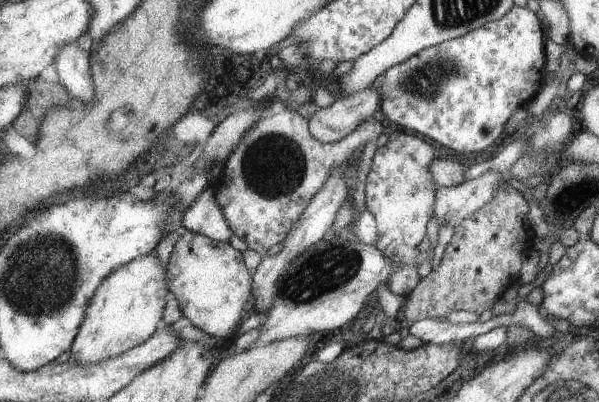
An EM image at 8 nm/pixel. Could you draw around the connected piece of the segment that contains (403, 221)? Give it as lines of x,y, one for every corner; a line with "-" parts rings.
403,131
388,134
374,151
366,175
365,207
376,221
378,237
374,246
394,263
394,271
389,274
386,285
392,294
406,297
420,280
417,267
421,256
416,246
426,236
425,225
433,214
437,200
438,187
430,174
435,149
427,141
415,135
405,135

